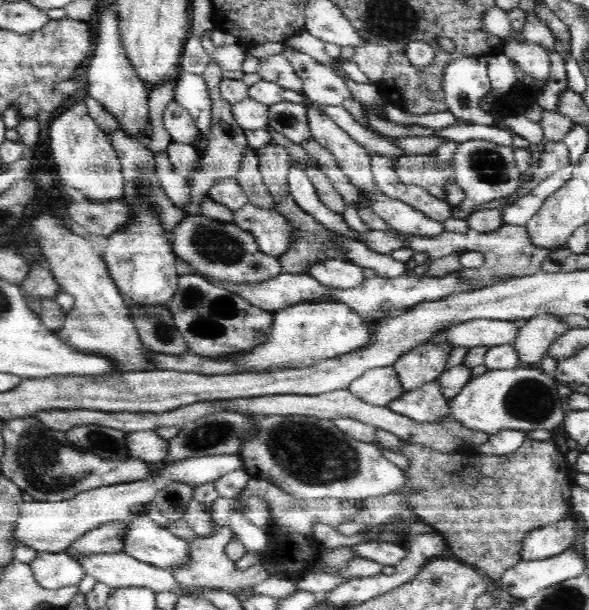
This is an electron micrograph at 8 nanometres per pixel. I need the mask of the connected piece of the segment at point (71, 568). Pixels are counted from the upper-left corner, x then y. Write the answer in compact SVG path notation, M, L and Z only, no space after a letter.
M39 552L30 567L41 588L57 590L64 586L79 584L87 575L85 569L65 552Z

